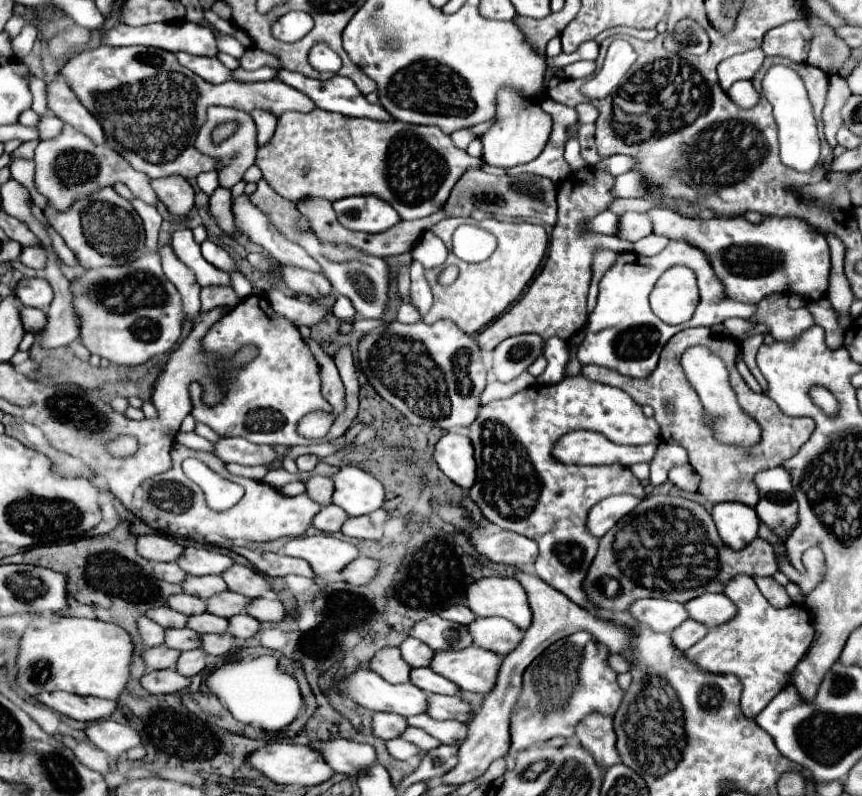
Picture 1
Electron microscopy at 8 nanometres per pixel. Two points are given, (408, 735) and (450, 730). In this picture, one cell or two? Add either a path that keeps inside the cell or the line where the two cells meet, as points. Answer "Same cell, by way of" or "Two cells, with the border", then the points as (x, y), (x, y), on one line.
Two cells, with the border (409, 726), (422, 729), (428, 735), (438, 739), (441, 744)

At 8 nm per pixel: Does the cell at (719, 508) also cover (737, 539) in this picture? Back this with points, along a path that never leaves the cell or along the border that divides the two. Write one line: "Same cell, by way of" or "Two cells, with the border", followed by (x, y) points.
Same cell, by way of (727, 524)

